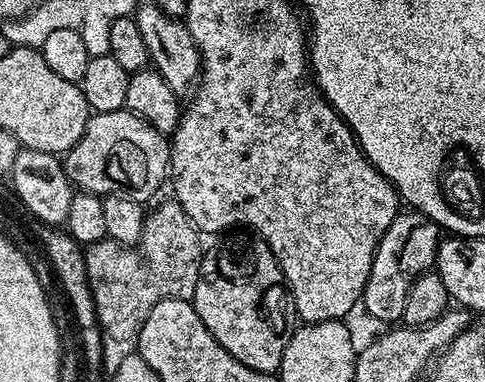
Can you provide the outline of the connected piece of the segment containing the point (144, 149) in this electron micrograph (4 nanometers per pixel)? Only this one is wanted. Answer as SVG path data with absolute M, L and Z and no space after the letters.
M122 110L120 112L99 112L90 115L87 126L83 130L83 138L79 138L79 142L75 142L73 149L67 153L64 153L63 163L65 165L65 172L69 176L70 181L72 181L72 183L76 185L80 191L94 192L95 195L102 198L107 196L129 196L131 199L138 202L149 202L149 199L151 199L152 196L160 190L161 183L163 183L164 180L166 183L167 173L169 170L169 145L170 141L165 135L163 135L163 133L159 130L155 130L155 126L151 126L146 120L139 118L131 111Z

